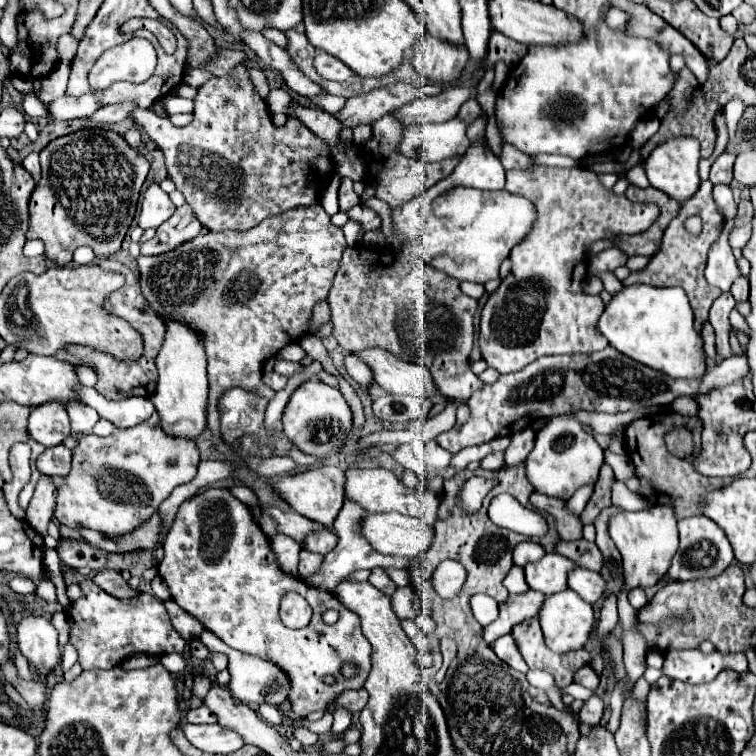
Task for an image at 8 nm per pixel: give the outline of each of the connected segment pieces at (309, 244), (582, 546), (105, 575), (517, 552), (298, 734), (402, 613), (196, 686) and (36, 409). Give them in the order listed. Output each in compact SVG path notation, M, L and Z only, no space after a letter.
M307 206L265 218L259 226L247 232L207 232L179 244L171 252L137 258L141 274L139 284L149 308L155 310L163 322L183 322L201 336L207 354L209 382L207 422L209 430L217 438L221 436L219 400L227 390L243 388L263 396L265 400L275 398L275 390L263 384L261 366L269 360L269 356L277 356L277 352L289 344L289 338L291 342L297 342L309 334L307 320L315 304L327 298L327 290L331 288L345 246L343 230L331 224L331 216L321 206Z
M585 538L573 540L573 542L559 540L555 544L555 552L573 560L575 564L579 564L583 568L589 568L589 570L599 572L599 566L603 566L603 556L599 554L599 548L593 542L587 542Z
M99 570L93 576L93 582L115 598L129 598L131 594L137 594L137 590L131 590L127 586L127 582L123 580L123 576L117 570Z
M531 540L517 544L515 550L513 550L513 562L517 566L525 566L529 562L537 562L543 556L545 556L545 548L541 544L537 544L537 542L531 542Z
M297 728L293 733L296 738L303 746L313 746L317 742L317 734L313 734L309 728Z
M411 586L397 588L397 592L391 596L391 600L393 600L393 610L399 618L415 618L417 616L419 600Z
M197 676L195 682L193 682L193 690L191 690L191 694L197 696L197 698L205 698L205 694L207 694L209 688L211 688L211 680L209 680L207 676Z
M47 402L43 406L31 406L27 420L29 436L43 446L57 446L67 434L71 434L69 416L61 402Z

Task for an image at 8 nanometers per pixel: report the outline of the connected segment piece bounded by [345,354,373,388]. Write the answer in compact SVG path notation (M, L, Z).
M349 354L347 358L345 358L345 368L347 368L347 372L351 374L351 378L353 380L357 380L361 386L365 386L365 388L369 388L369 384L371 384L371 370L367 370L367 366L363 364L363 362L359 362L359 358L355 358L353 354Z

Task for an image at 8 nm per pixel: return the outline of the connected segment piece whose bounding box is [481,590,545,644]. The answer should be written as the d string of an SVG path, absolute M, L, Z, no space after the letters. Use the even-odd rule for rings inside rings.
M527 590L525 594L509 594L509 598L499 604L499 618L483 628L483 640L485 644L495 642L499 636L505 636L511 632L511 628L519 622L523 622L525 618L537 616L539 606L543 604L545 594L535 592L535 590Z

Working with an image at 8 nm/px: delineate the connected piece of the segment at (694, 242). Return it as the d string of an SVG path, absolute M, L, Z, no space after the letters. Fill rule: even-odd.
M703 180L699 190L687 202L681 204L681 210L679 210L677 218L673 218L673 222L667 226L667 230L663 234L663 244L659 248L659 254L655 254L655 258L651 258L651 262L647 264L645 270L631 272L631 276L623 282L627 286L637 284L637 282L645 282L645 284L655 284L655 286L679 286L679 288L683 288L687 298L689 298L691 308L695 312L695 330L697 332L703 330L703 324L709 318L709 308L711 308L713 300L721 294L721 290L711 286L703 276L703 270L705 270L705 264L707 264L707 254L709 254L713 242L719 238L719 234L723 230L723 216L715 208L711 190L713 190L713 184L709 180ZM691 216L699 216L703 220L701 234L691 236L687 232L685 220L691 218Z

